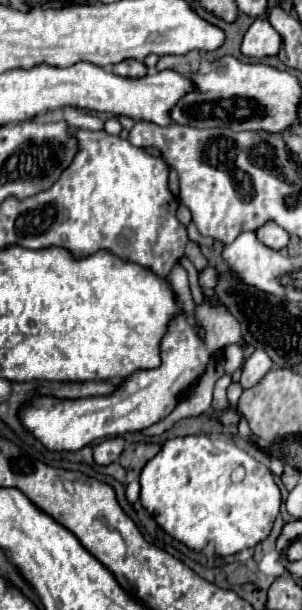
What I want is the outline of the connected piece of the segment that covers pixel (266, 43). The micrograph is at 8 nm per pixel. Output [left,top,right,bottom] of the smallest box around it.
[241,18,281,58]

